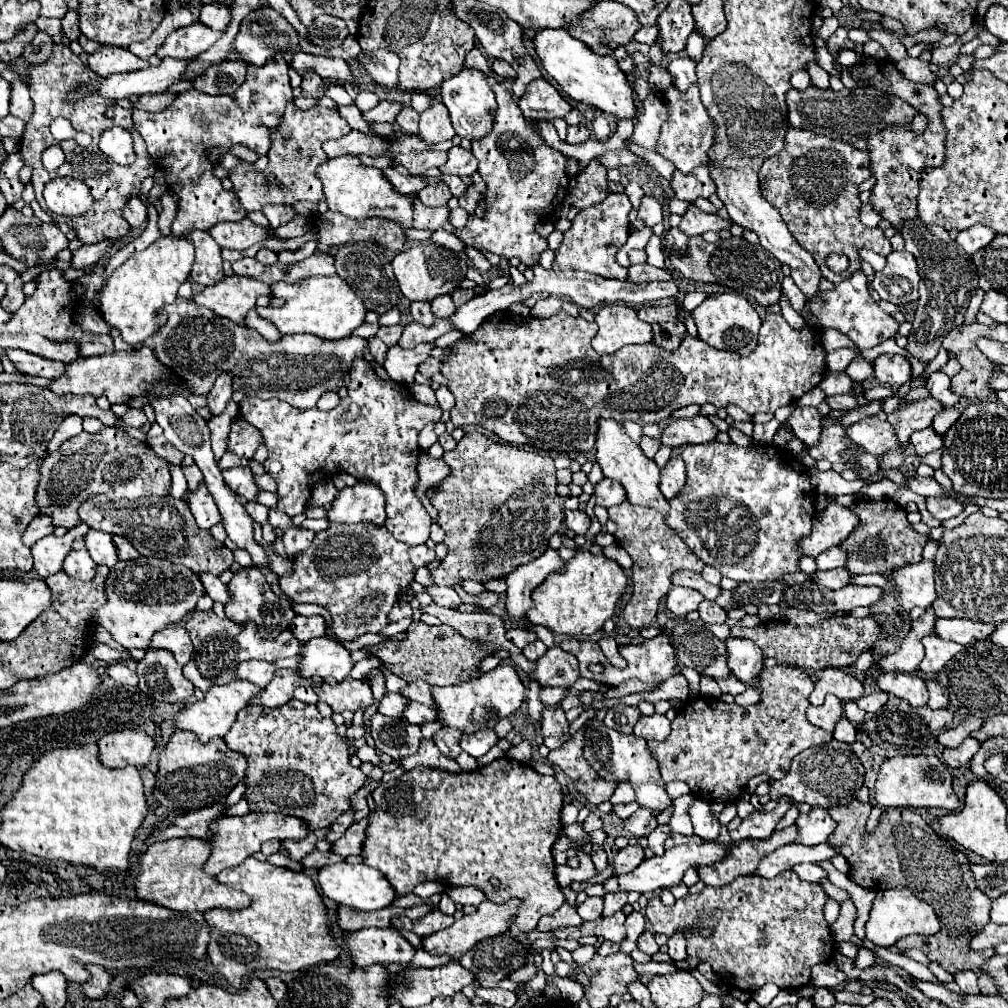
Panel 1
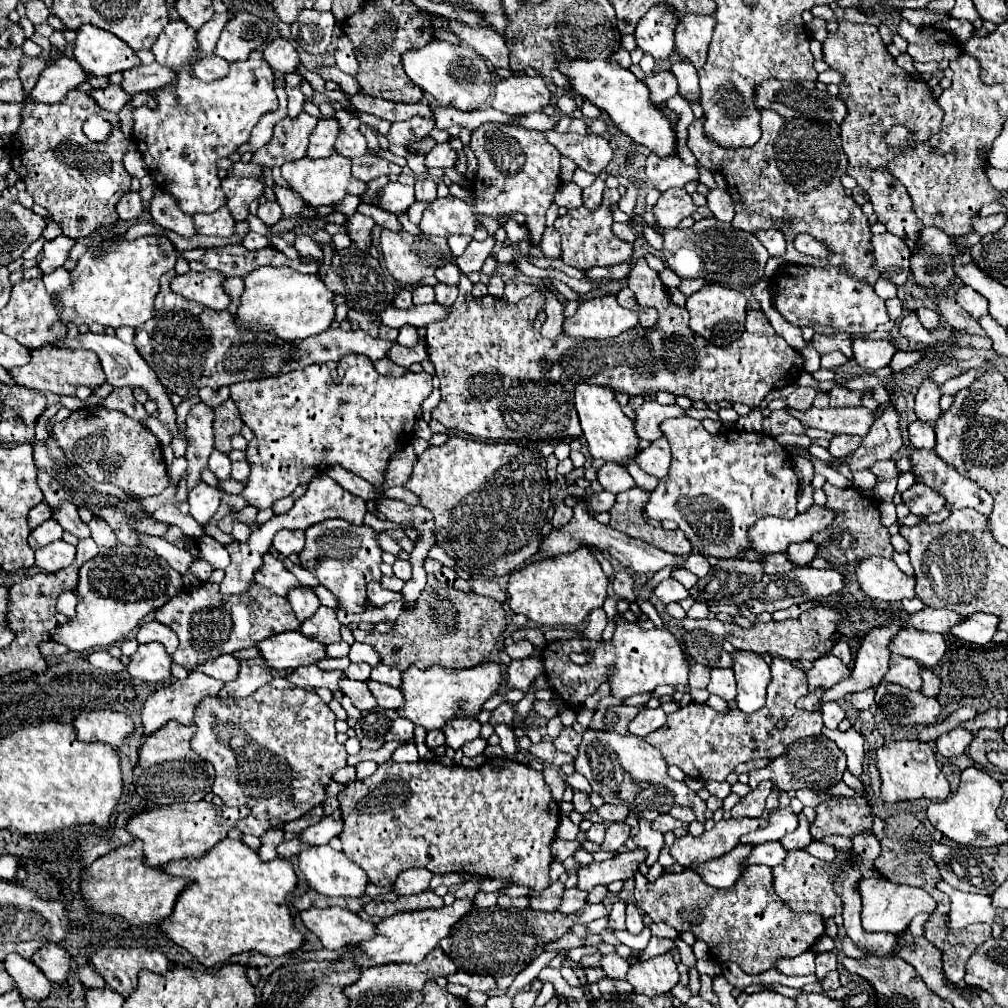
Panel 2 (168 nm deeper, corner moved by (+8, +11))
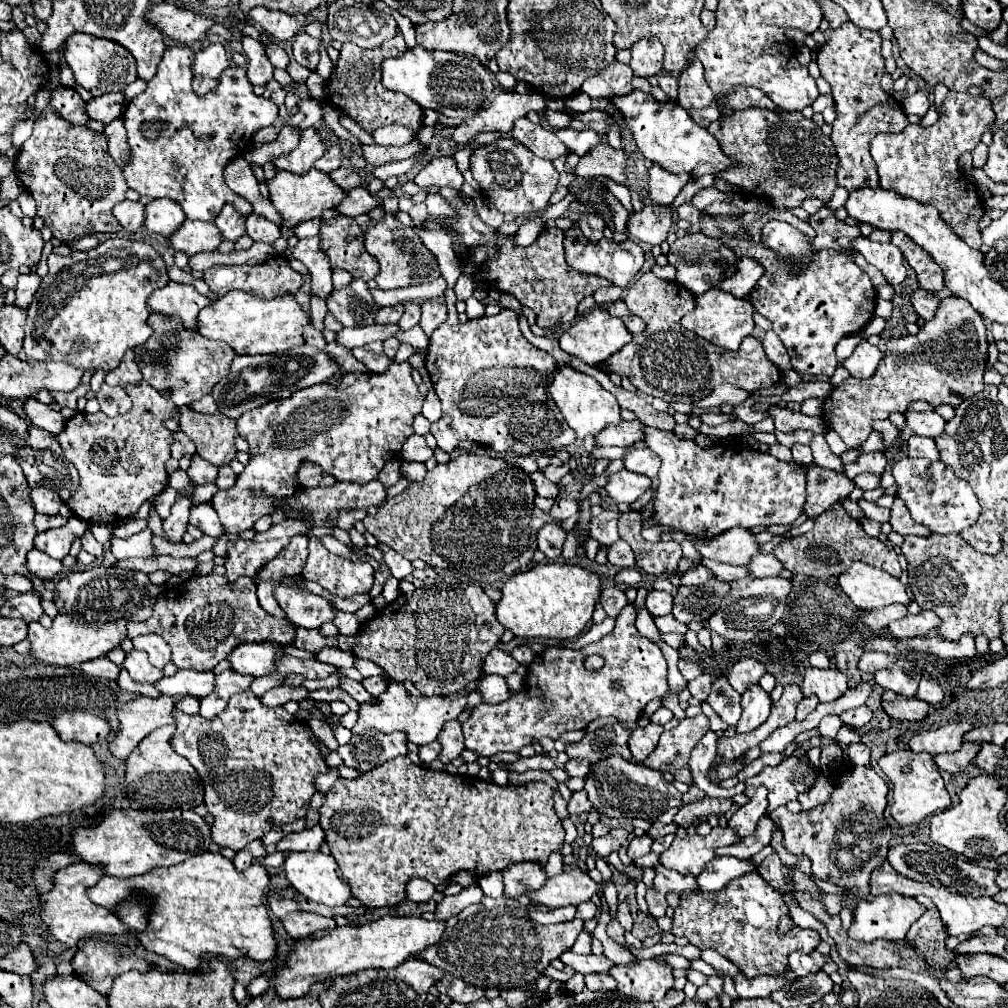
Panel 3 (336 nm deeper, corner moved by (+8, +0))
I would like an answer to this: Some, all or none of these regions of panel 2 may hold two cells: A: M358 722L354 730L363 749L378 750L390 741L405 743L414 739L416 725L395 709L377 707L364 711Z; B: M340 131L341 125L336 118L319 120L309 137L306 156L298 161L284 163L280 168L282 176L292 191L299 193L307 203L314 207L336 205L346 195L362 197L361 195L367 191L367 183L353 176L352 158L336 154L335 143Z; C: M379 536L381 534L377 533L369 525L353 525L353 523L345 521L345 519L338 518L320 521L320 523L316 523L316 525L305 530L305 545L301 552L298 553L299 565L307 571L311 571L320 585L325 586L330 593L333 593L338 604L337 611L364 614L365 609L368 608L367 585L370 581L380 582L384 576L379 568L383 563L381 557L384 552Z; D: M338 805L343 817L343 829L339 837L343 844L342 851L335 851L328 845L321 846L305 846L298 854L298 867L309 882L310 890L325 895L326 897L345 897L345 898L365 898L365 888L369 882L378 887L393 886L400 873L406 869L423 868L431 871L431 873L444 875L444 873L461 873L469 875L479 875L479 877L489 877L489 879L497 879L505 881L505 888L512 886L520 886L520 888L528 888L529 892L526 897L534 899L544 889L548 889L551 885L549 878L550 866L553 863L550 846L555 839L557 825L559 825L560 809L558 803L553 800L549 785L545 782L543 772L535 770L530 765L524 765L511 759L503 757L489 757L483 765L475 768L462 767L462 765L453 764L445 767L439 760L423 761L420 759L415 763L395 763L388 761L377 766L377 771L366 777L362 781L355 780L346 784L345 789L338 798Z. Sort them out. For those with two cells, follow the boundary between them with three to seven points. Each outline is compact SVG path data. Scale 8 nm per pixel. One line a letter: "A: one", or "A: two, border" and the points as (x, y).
A: one
B: two, border (335, 154), (318, 158), (306, 156)
C: one
D: two, border (342, 851), (366, 872), (369, 881)

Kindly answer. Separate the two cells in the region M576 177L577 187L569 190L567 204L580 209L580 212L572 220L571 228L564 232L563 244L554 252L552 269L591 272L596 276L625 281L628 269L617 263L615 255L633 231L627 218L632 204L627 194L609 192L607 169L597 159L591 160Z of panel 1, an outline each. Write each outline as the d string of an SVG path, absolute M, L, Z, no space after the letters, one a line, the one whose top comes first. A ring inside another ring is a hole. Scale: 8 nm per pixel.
M597 159L591 160L586 168L577 176L577 187L570 189L567 197L569 207L575 206L583 210L602 202L608 196L609 178L607 169Z
M609 193L602 202L580 210L572 220L571 228L564 232L563 244L554 252L552 269L591 272L596 276L625 281L628 269L617 263L615 255L633 231L627 218L632 204L627 197L625 193Z

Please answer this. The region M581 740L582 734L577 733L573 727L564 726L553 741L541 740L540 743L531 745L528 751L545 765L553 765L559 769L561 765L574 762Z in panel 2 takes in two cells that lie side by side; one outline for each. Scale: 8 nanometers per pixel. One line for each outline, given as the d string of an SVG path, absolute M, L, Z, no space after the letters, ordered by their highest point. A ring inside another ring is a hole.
M563 727L563 730L555 739L552 744L555 745L556 749L561 750L565 753L570 753L573 758L578 755L579 742L582 740L582 734L577 733L573 727Z
M550 739L541 740L540 743L531 745L528 751L530 751L536 759L540 760L545 765L553 765L558 769L561 765L574 762L574 758L570 755L570 753L565 753L556 749Z

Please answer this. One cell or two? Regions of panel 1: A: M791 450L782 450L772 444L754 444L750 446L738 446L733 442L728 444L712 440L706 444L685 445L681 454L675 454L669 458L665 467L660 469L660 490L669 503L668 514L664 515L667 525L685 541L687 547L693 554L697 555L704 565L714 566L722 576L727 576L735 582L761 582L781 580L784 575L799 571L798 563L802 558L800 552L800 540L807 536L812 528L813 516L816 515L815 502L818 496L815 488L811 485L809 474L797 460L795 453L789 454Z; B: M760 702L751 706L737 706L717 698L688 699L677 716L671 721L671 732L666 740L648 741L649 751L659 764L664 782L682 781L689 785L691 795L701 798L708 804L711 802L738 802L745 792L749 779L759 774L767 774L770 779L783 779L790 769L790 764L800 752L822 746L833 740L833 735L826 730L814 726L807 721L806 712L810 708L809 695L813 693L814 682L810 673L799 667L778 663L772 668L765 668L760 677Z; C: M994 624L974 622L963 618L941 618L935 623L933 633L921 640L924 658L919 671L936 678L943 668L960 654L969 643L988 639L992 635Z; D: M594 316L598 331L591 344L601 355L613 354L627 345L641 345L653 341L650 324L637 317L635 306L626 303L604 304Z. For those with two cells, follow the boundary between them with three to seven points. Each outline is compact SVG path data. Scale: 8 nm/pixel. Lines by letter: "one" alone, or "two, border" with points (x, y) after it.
A: two, border (681, 455), (685, 467), (684, 485), (668, 500)
B: one
C: two, border (933, 633), (943, 639), (956, 641), (964, 646)
D: one

